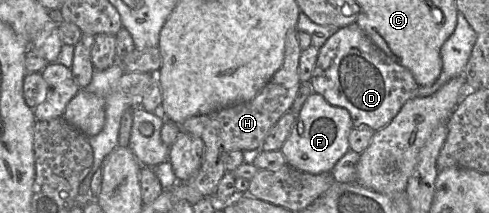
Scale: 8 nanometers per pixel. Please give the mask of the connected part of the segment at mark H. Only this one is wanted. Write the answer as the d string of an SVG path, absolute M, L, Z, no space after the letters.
M292 29L288 32L287 37L286 37L286 42L285 42L284 61L283 61L283 64L282 64L281 68L274 74L274 76L267 83L267 85L253 99L251 99L247 102L239 102L239 103L236 103L236 104L225 106L225 107L222 107L222 108L220 108L218 110L215 110L215 111L213 111L211 113L208 113L208 114L188 118L183 123L179 124L180 130L185 131L185 132L190 133L190 134L193 134L195 136L198 136L204 142L204 155L203 155L202 164L200 166L199 171L189 181L179 181L179 182L188 183L190 186L192 186L194 189L199 191L204 196L213 196L216 189L217 189L217 187L218 187L218 184L219 184L220 180L222 179L222 177L227 172L225 170L225 161L226 161L226 157L229 155L229 153L232 152L232 151L242 151L243 152L243 151L249 151L249 150L255 150L255 149L260 149L261 148L261 145L262 145L263 141L265 140L265 138L267 137L267 135L268 135L269 131L271 130L271 128L278 122L278 120L286 112L290 111L290 109L292 107L292 104L294 102L294 99L295 99L295 97L297 95L297 92L299 90L299 87L300 87L299 62L300 62L300 55L301 55L302 51L301 51L300 46L299 46L299 42L298 42L298 38L297 38L297 32L298 32L297 29Z

